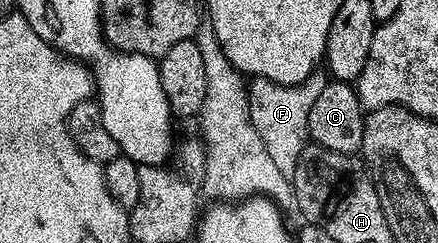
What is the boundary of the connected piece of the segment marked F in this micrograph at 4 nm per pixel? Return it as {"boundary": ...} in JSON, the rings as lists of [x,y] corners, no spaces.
{"boundary":[[[315,71],[303,85],[281,85],[271,81],[254,79],[249,82],[250,118],[252,127],[256,127],[256,135],[260,135],[272,163],[276,163],[279,171],[293,178],[296,162],[300,159],[300,151],[308,144],[308,111],[312,111],[312,103],[316,103],[316,95],[326,86],[327,78]]]}

